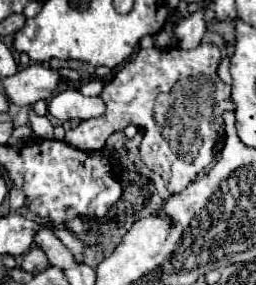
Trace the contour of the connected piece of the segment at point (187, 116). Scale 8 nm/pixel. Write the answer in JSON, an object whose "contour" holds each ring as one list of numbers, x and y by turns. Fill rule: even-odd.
{"contour":[[201,43,193,51,181,51,181,49,139,49,139,53,119,71,115,77,105,85,101,99,107,105,107,111,103,117,81,121,75,129,69,129,65,135,65,143,83,149,83,151,97,151,107,143,107,135,111,135,111,123,133,123,137,129,143,129,143,141,141,141,141,159,143,163,157,171,165,181,169,181,167,189,171,193,179,193,185,189,187,183,195,181,199,173,203,173,215,159,213,147,219,135,225,131,223,113,235,111,235,103,231,99,231,85,223,83,217,75,217,67,221,63,221,49,213,43]]}

